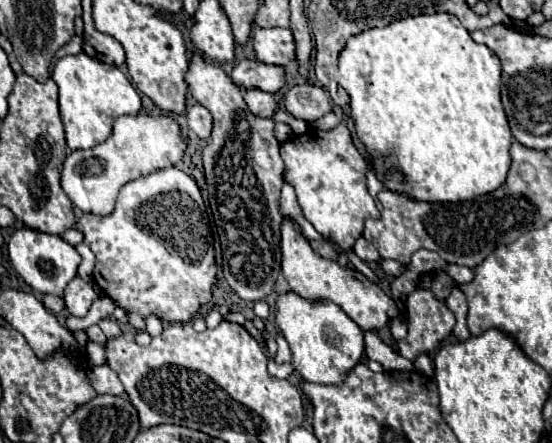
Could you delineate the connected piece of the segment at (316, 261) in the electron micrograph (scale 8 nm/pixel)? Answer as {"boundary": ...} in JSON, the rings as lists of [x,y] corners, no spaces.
{"boundary":[[[283,219],[281,253],[283,253],[281,273],[283,273],[289,289],[293,293],[297,293],[299,297],[303,297],[307,301],[327,299],[327,301],[339,305],[363,331],[379,331],[385,325],[389,325],[389,321],[399,317],[395,299],[391,299],[379,285],[369,281],[363,273],[349,269],[349,267],[341,267],[339,263],[317,255],[311,249],[311,245],[307,243],[307,239],[301,235],[299,225],[291,219]]]}

